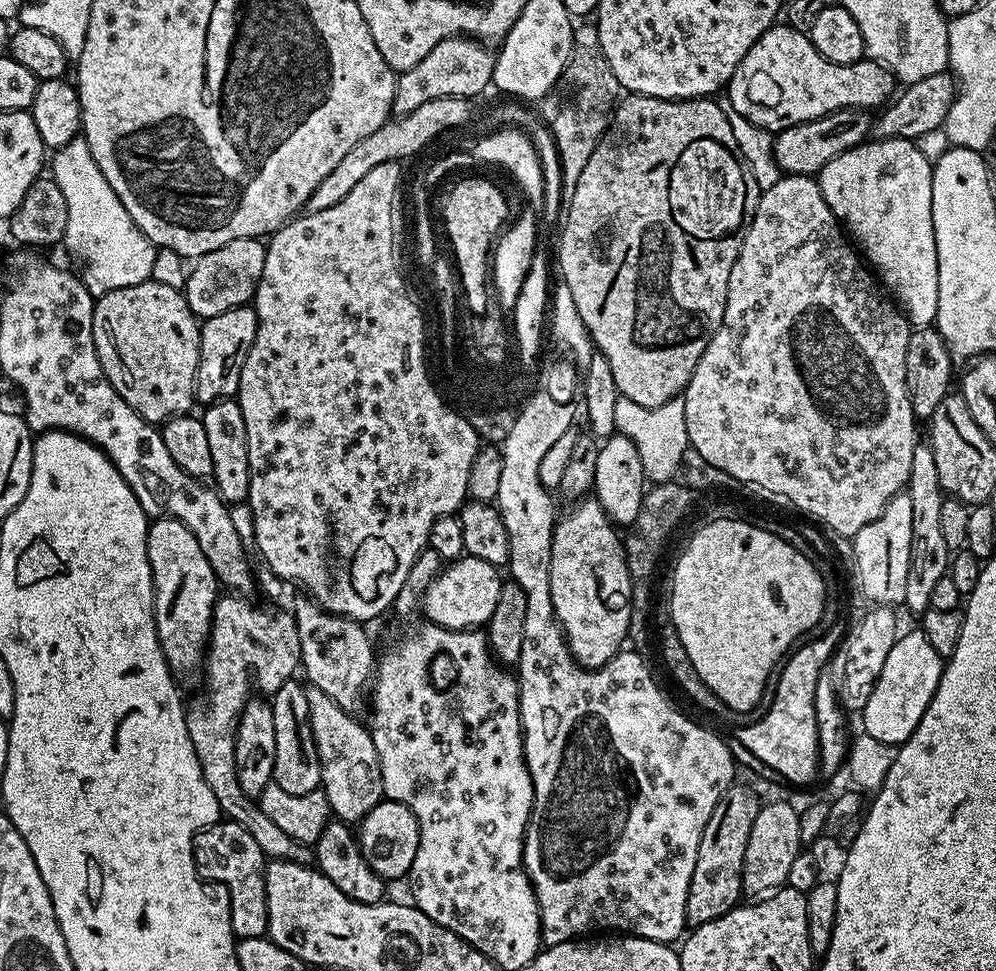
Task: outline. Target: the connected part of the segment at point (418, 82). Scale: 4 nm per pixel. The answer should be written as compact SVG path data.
M452 36L448 40L438 42L422 62L418 62L410 70L399 73L396 77L396 93L393 109L411 110L422 106L422 102L430 102L434 98L462 96L476 98L479 92L489 90L492 81L494 56L488 53L483 43L467 36Z

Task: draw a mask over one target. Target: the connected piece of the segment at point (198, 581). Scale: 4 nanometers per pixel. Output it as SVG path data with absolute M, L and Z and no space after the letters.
M169 516L153 519L148 525L148 561L154 593L152 609L156 615L156 633L160 639L162 654L173 673L192 672L195 668L197 671L204 663L208 631L212 628L212 610L218 599L218 581L214 570L210 562L206 562L206 554L202 554L198 538L190 534L186 525Z

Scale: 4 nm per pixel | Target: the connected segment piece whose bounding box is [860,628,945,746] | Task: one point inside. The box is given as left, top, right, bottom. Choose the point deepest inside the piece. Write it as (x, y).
(910, 676)

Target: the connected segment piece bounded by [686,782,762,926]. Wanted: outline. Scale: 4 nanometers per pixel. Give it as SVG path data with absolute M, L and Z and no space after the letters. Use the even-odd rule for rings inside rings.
M740 782L727 788L718 806L714 806L714 814L710 814L706 830L702 830L702 842L698 842L698 858L690 878L690 894L686 898L686 921L689 925L714 922L714 918L722 918L722 914L741 903L746 842L750 842L750 829L754 827L754 818L758 818L761 806L762 800L756 797L755 790Z

